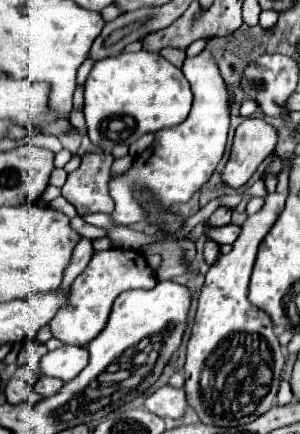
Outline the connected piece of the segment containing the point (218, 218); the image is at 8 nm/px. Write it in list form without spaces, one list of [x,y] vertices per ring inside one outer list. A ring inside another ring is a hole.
[[[219,206],[213,216],[207,220],[207,224],[213,224],[213,226],[223,226],[223,224],[229,224],[231,222],[231,214],[233,210],[231,208],[225,208],[225,206]]]

